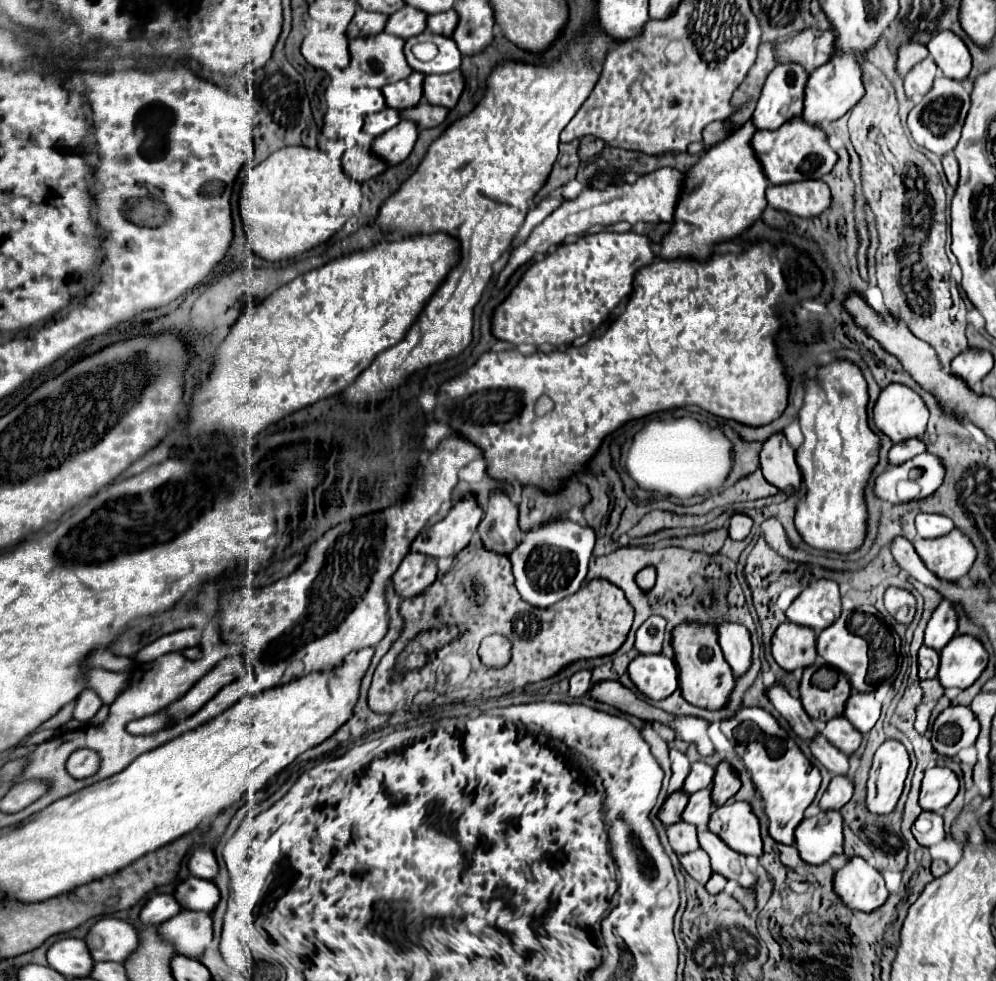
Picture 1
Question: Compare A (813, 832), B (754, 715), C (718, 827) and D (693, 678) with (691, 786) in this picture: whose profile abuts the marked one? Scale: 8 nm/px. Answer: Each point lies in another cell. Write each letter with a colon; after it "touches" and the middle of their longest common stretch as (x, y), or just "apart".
A: apart
B: apart
C: apart
D: apart

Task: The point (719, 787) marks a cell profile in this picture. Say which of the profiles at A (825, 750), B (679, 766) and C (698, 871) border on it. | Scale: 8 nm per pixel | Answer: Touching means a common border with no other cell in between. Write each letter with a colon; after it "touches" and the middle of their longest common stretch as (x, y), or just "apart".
A: apart
B: apart
C: apart

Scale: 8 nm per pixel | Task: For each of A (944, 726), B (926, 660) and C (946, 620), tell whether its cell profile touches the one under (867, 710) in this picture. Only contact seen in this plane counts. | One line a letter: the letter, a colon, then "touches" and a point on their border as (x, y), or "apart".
A: apart
B: apart
C: apart

